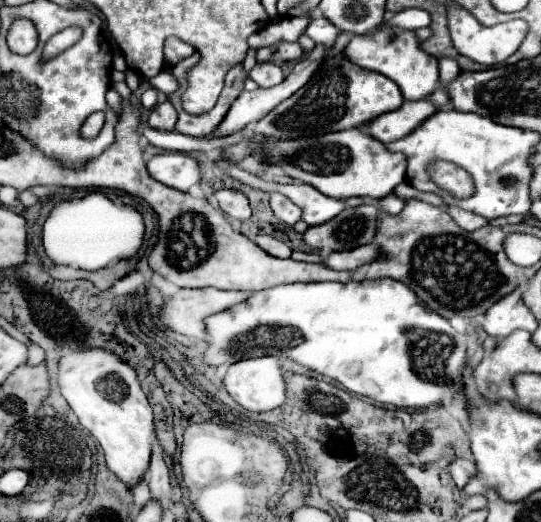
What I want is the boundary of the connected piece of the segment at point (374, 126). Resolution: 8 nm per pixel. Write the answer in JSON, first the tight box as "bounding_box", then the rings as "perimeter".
{"bounding_box":[365,100,441,144],"perimeter":[[[431,100],[403,102],[399,110],[393,110],[375,118],[369,126],[365,126],[365,132],[383,144],[389,144],[411,134],[415,128],[419,128],[419,124],[423,124],[427,118],[431,118],[439,110],[441,108],[433,104]]]}

